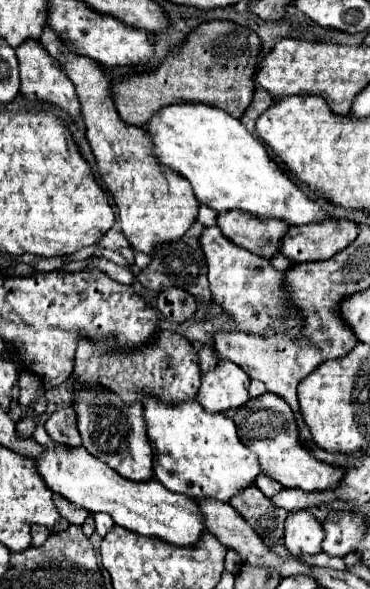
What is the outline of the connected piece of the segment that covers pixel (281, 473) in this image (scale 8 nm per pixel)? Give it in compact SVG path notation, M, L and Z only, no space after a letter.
M264 392L258 398L250 398L240 408L228 410L228 418L234 420L238 428L238 438L244 446L258 454L262 472L280 482L284 488L302 488L304 492L322 492L328 488L336 488L342 478L340 468L332 468L316 458L312 458L310 450L306 450L298 438L298 426L294 422L294 414L290 406L276 394Z

